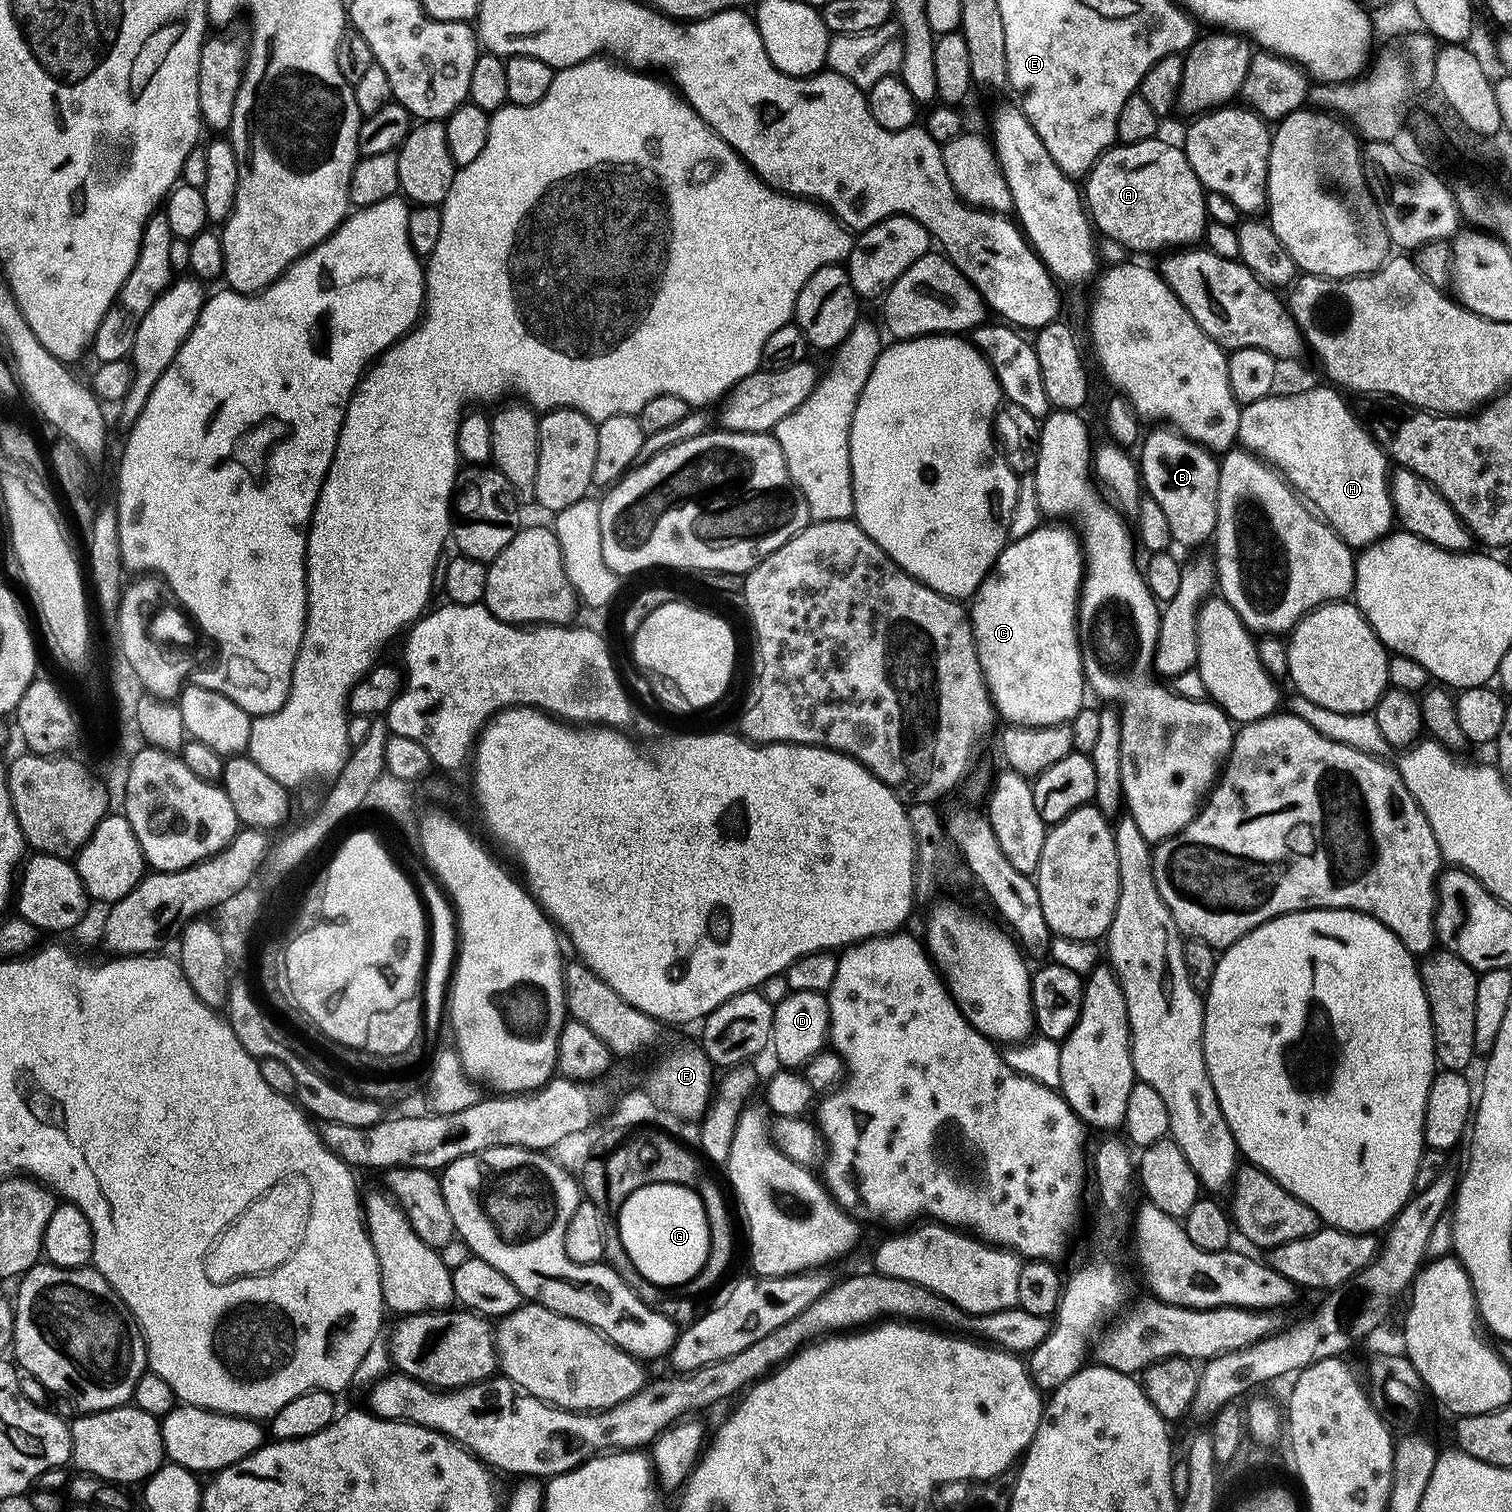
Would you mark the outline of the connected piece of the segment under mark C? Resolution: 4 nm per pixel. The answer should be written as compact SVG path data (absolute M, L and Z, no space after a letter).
M1040 528L1029 536L1024 536L1020 541L1009 543L996 567L988 573L984 579L984 585L976 591L976 595L970 604L972 618L972 632L976 636L976 649L980 665L984 671L984 677L988 683L988 692L992 695L992 703L996 705L996 711L1001 721L1017 728L1049 728L1059 724L1071 724L1074 717L1086 707L1084 692L1086 693L1086 681L1084 679L1084 650L1080 642L1080 630L1078 627L1078 609L1082 599L1082 589L1086 584L1086 552L1082 547L1082 540L1068 528Z

